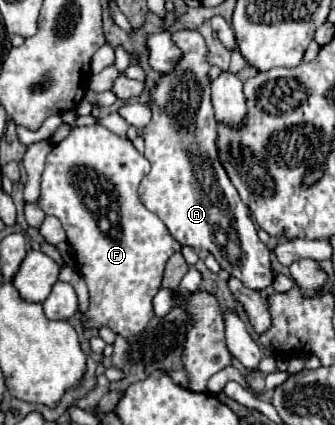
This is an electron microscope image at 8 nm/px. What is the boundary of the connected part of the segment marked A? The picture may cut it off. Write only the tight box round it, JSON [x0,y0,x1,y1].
[138,30,274,290]

